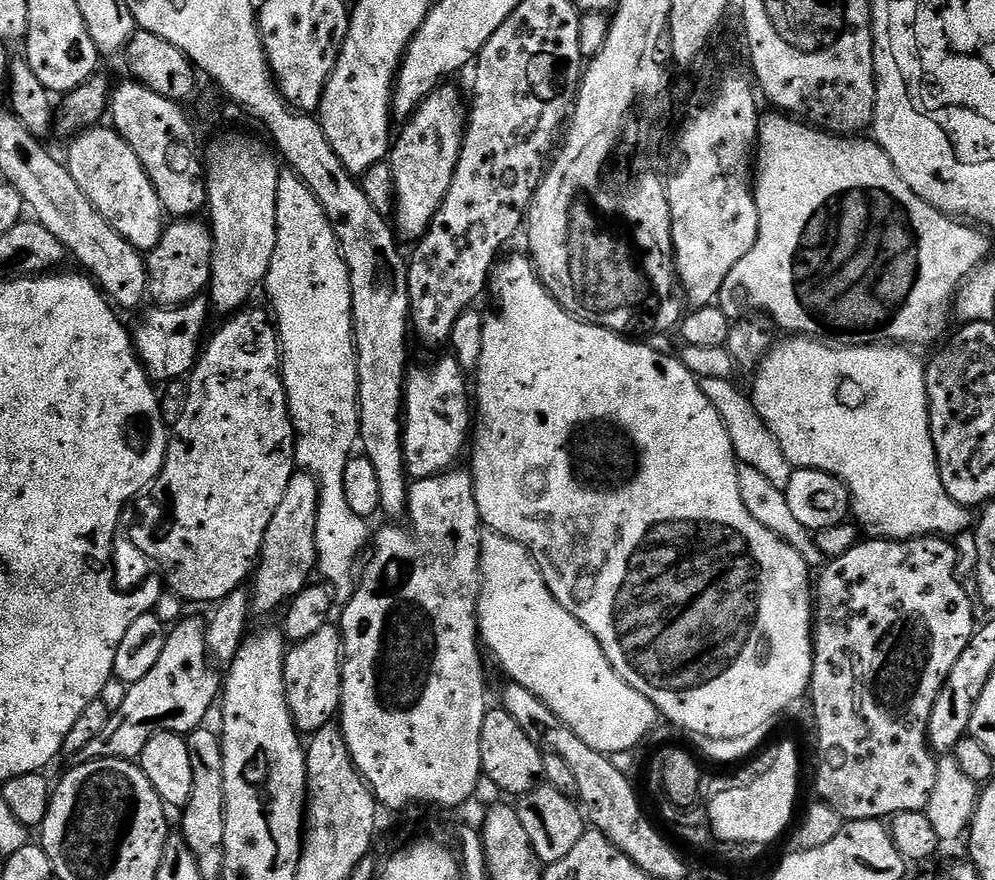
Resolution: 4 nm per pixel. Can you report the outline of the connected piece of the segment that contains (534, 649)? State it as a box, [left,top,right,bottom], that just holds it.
[476,530,658,754]

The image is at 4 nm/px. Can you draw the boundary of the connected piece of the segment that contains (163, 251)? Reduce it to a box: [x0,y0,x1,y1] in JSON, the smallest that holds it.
[147,218,212,308]

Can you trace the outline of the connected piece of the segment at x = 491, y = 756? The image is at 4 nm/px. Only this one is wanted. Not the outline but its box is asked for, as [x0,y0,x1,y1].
[480,706,544,798]

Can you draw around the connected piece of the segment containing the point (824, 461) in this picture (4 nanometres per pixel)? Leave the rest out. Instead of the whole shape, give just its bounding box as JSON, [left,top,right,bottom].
[678,334,974,538]

